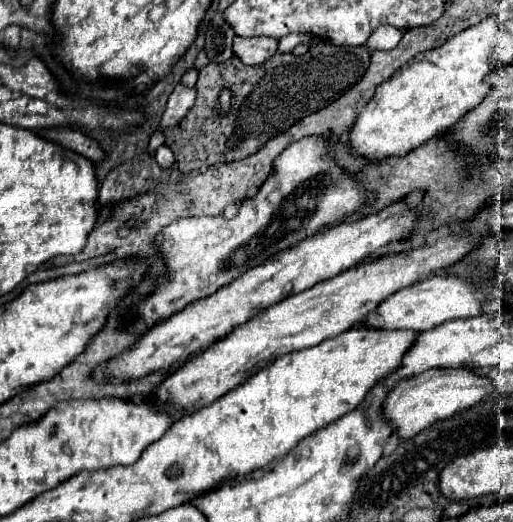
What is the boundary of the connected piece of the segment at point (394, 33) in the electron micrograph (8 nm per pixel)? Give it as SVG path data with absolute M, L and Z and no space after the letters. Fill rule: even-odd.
M383 25L379 29L375 29L367 41L367 47L371 51L387 51L387 49L393 49L397 47L397 43L401 41L403 37L403 31L399 31L397 27L389 27L389 25Z

